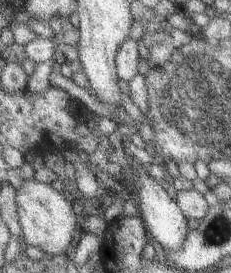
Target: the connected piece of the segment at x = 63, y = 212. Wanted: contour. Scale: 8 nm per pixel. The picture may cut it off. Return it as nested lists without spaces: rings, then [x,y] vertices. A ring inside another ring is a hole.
[[[30,178],[17,190],[17,202],[25,245],[38,247],[47,255],[67,255],[72,242],[76,242],[76,228],[79,224],[72,200],[68,200],[65,193],[54,189],[53,185]]]

